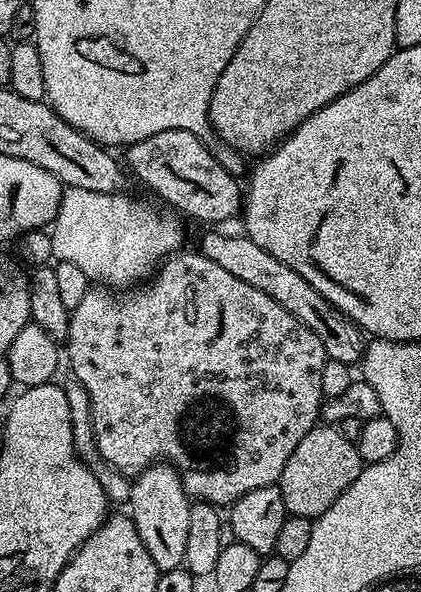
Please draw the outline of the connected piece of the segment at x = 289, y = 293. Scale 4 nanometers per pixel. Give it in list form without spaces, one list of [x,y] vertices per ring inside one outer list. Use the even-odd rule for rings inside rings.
[[[224,229],[205,231],[208,232],[200,239],[199,254],[214,261],[214,265],[222,265],[222,269],[226,269],[226,273],[233,277],[238,277],[238,281],[246,281],[246,285],[262,289],[262,293],[278,301],[278,305],[282,305],[286,313],[298,317],[298,321],[302,321],[302,325],[306,325],[306,329],[310,329],[310,333],[314,333],[314,337],[322,341],[322,349],[327,358],[349,365],[359,364],[366,346],[360,326],[350,317],[346,317],[346,313],[339,311],[333,303],[328,303],[326,297],[322,297],[322,293],[318,293],[318,289],[314,289],[314,285],[306,281],[306,277],[294,273],[290,265],[282,265],[278,257],[270,257],[270,253],[266,253],[266,249],[260,248],[259,245],[254,245],[254,241],[249,239],[247,234],[227,235]]]

